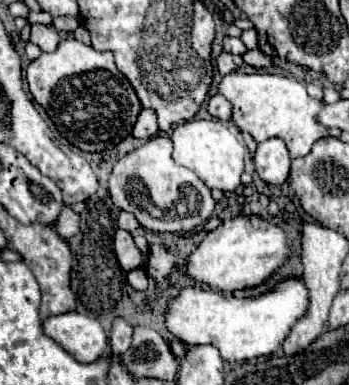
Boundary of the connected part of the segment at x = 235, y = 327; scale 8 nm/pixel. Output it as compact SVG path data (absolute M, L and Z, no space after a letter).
M297 277L283 279L271 291L249 299L235 299L231 293L203 287L187 287L171 301L167 329L185 345L213 345L225 361L241 363L275 353L287 339L291 327L307 313L307 307L309 289Z

